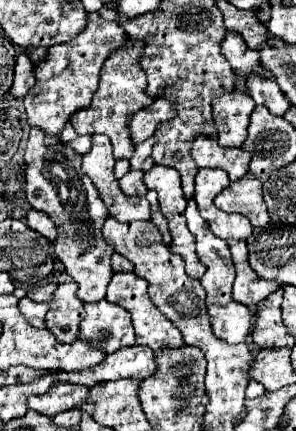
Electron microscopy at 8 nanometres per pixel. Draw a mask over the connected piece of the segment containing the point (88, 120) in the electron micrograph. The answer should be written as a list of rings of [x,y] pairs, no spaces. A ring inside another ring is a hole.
[[[127,39],[121,47],[123,49],[117,49],[113,53],[109,53],[109,57],[105,59],[103,69],[101,69],[99,89],[95,91],[91,105],[87,109],[81,109],[81,111],[73,113],[69,121],[75,127],[75,131],[81,133],[81,135],[85,135],[85,133],[89,133],[89,135],[103,133],[103,135],[107,135],[111,139],[115,157],[117,159],[121,159],[121,157],[129,159],[133,155],[135,147],[129,141],[127,117],[129,117],[129,113],[135,113],[135,109],[141,109],[141,107],[153,103],[153,97],[149,97],[149,95],[143,93],[143,89],[147,85],[147,79],[145,79],[145,71],[139,65],[139,57],[143,53],[145,41]]]

